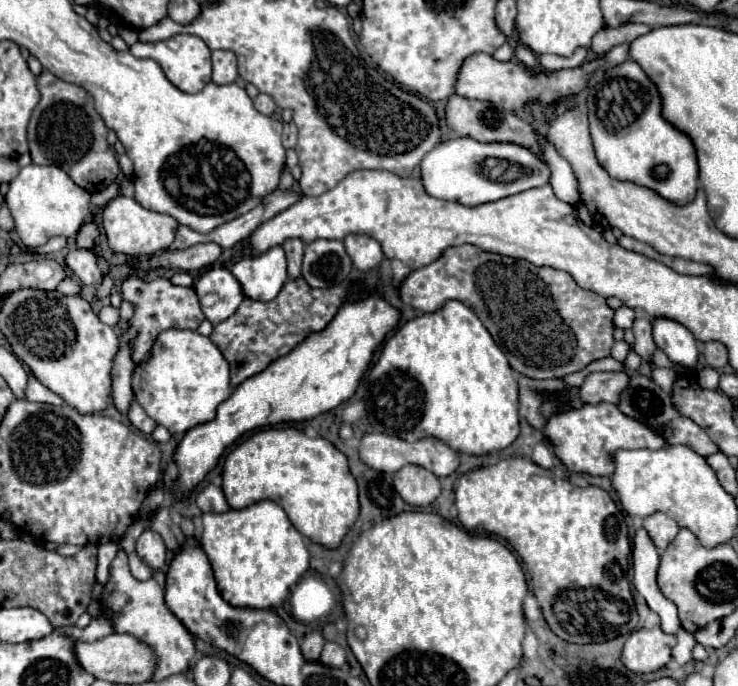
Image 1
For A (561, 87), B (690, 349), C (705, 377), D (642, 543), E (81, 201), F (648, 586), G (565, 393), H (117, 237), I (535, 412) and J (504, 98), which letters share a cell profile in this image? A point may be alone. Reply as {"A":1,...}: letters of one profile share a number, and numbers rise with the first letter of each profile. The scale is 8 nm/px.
{"A":1,"B":2,"C":3,"D":4,"E":5,"F":4,"G":6,"H":7,"I":6,"J":1}

